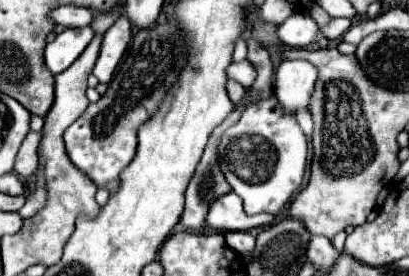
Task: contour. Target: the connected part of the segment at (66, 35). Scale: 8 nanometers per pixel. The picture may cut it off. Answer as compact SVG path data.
M89 25L81 29L65 29L51 43L47 43L45 65L53 75L65 71L85 51L91 39L93 39L93 31Z

